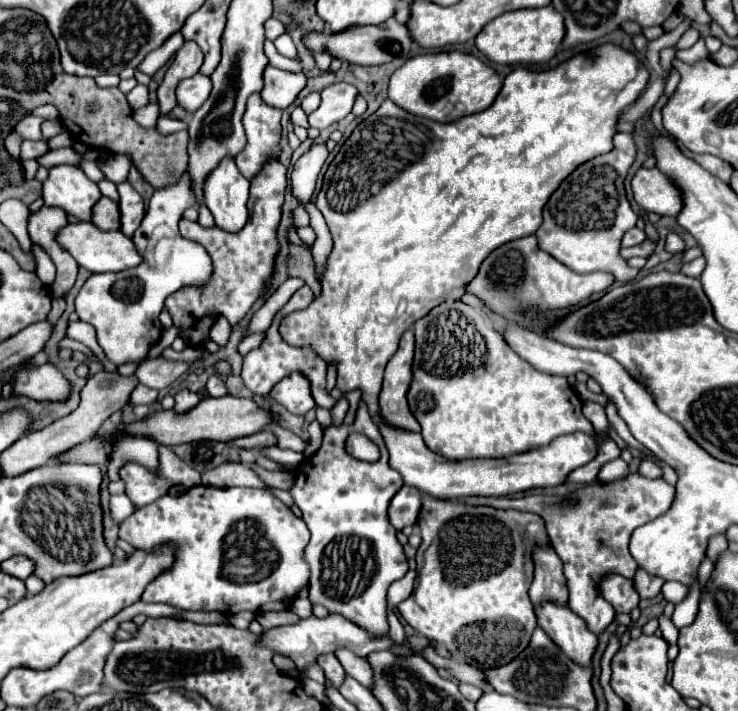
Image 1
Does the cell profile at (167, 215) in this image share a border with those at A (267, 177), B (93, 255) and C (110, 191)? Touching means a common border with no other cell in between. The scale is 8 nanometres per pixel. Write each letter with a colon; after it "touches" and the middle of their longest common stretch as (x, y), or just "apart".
A: touches (207, 254)
B: touches (126, 268)
C: apart

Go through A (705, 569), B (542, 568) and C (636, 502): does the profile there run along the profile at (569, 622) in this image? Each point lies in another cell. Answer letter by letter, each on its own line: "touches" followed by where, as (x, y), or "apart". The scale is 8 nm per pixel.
A: apart
B: touches (552, 605)
C: touches (582, 619)

